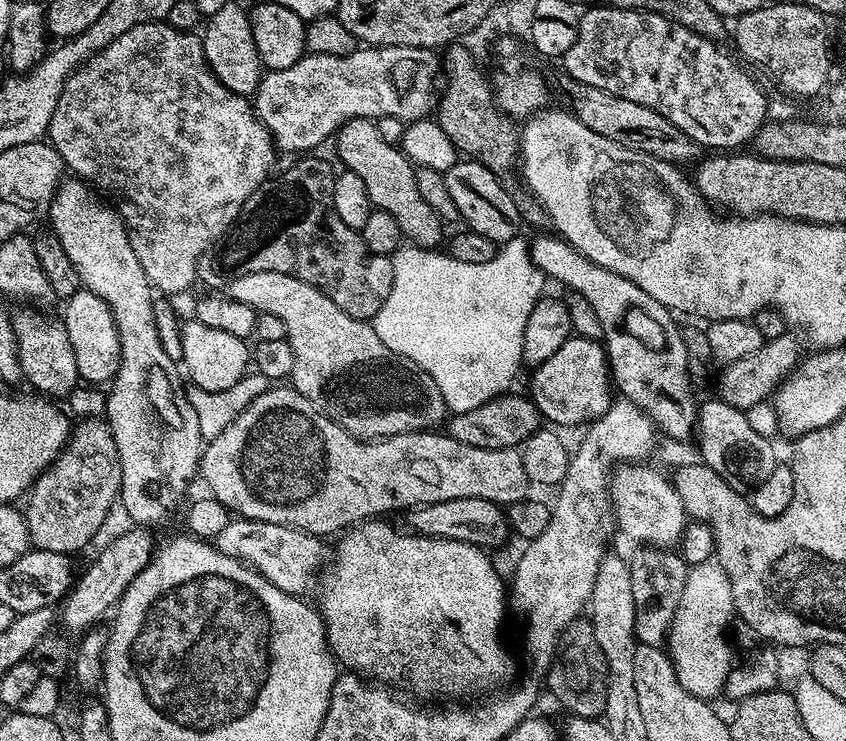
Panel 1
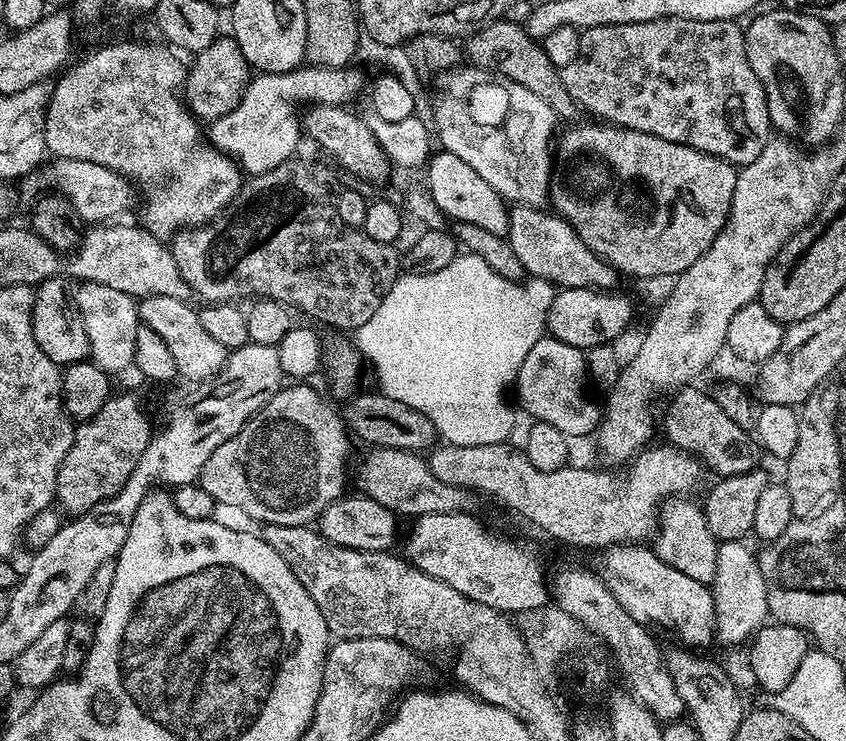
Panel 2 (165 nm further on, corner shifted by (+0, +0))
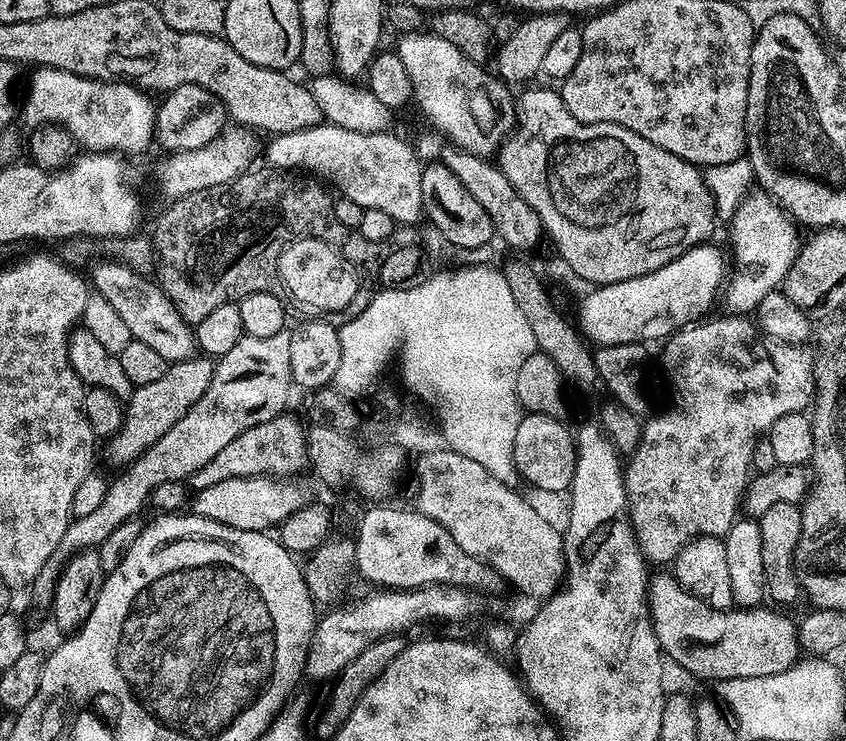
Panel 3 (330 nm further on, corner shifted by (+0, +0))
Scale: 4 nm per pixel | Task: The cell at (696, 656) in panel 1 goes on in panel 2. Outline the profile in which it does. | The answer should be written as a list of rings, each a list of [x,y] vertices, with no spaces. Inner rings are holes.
[[[726,540],[718,547],[718,566],[710,587],[716,611],[716,640],[719,643],[751,641],[757,629],[769,619],[766,582],[756,561],[757,553],[751,552],[746,545],[738,540]]]

